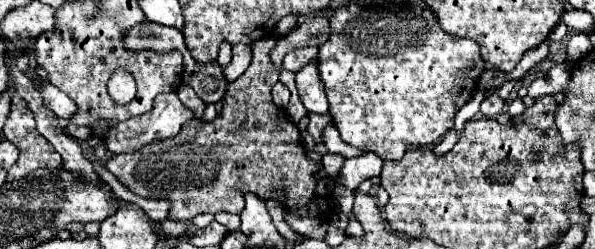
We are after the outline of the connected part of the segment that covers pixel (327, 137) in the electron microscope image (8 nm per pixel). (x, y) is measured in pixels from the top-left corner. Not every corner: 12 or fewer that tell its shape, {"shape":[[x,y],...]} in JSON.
{"shape":[[332,123],[322,131],[328,153],[360,157],[366,151],[344,143]]}

